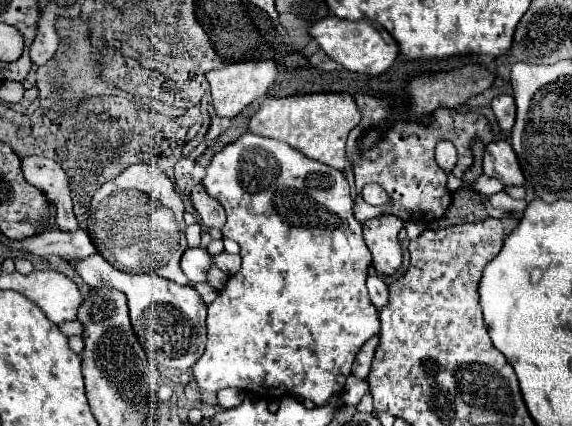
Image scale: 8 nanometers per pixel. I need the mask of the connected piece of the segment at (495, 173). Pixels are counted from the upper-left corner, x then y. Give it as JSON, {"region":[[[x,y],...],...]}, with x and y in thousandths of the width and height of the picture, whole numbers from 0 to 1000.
{"region":[[[862,331],[848,350],[844,369],[844,406],[872,420],[883,439],[914,439],[918,415],[907,397],[904,369],[890,340],[890,331]]]}

